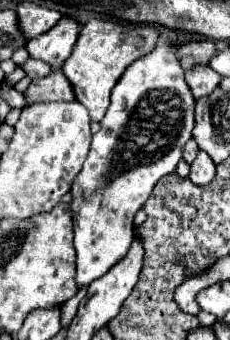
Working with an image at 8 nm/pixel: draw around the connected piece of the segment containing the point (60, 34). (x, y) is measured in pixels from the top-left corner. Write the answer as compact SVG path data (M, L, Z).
M64 17L50 31L26 43L26 49L30 57L44 61L50 65L52 71L58 71L62 63L68 59L68 55L72 53L78 33L80 33L80 27L72 19Z

